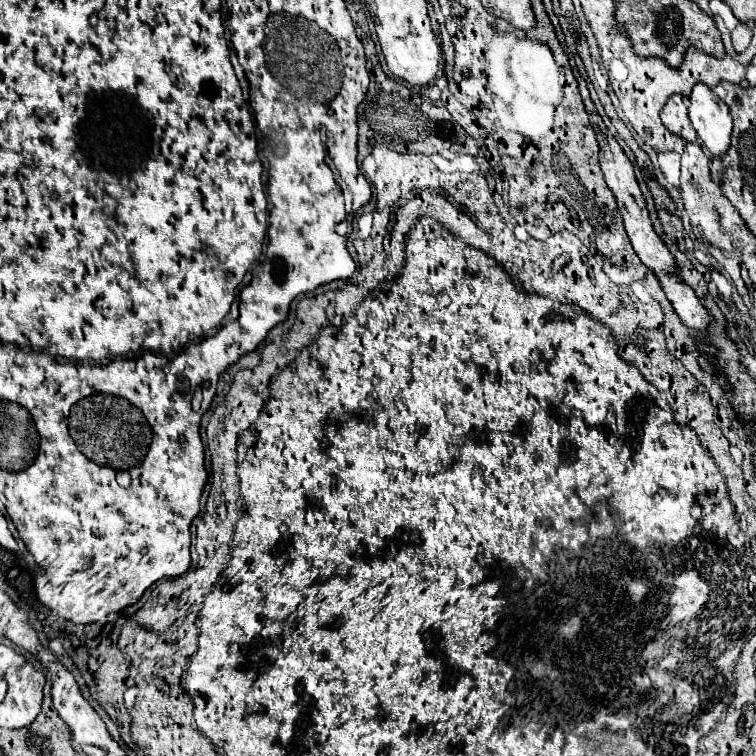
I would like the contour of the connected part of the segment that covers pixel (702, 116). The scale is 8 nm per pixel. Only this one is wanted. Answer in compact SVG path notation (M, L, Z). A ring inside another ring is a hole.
M701 82L693 86L689 102L689 118L703 146L715 156L725 154L733 128L729 108L717 100L715 92L709 86Z

